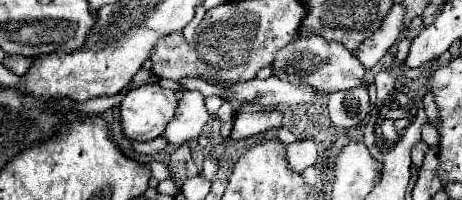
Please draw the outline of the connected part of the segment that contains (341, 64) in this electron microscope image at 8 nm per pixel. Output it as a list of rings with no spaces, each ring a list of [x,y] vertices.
[[[310,36],[310,38],[300,38],[292,40],[286,48],[282,48],[276,54],[276,60],[272,64],[276,70],[276,76],[294,84],[310,84],[320,92],[338,92],[338,90],[352,90],[358,86],[366,86],[364,82],[364,72],[366,68],[354,60],[354,56],[338,42],[328,42],[320,36]]]

